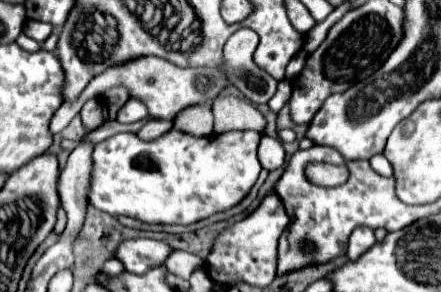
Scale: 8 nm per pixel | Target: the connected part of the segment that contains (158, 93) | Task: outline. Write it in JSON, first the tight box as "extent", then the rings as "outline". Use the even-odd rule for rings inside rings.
{"extent":[50,28,278,135],"outline":[[[240,28],[234,36],[228,38],[224,52],[230,52],[230,58],[220,68],[208,68],[208,66],[180,68],[164,58],[158,58],[158,56],[142,56],[132,62],[126,62],[124,66],[108,68],[106,72],[102,72],[91,80],[90,89],[84,90],[76,101],[61,104],[50,121],[50,131],[55,135],[64,130],[88,100],[101,96],[106,88],[116,86],[116,84],[124,84],[132,96],[144,100],[150,116],[154,120],[162,120],[162,122],[172,122],[174,116],[190,104],[196,104],[202,100],[214,100],[228,86],[236,86],[254,104],[266,104],[274,96],[278,82],[270,74],[266,74],[262,68],[254,66],[252,54],[254,54],[256,46],[258,46],[258,36],[248,28]]]}

